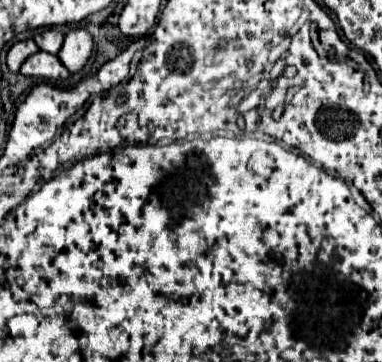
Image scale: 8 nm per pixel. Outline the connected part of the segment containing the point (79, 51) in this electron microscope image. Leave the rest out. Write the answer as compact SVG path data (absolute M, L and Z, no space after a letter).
M75 29L65 35L63 47L59 51L59 59L71 73L77 73L87 63L91 51L93 51L91 35L85 29Z

